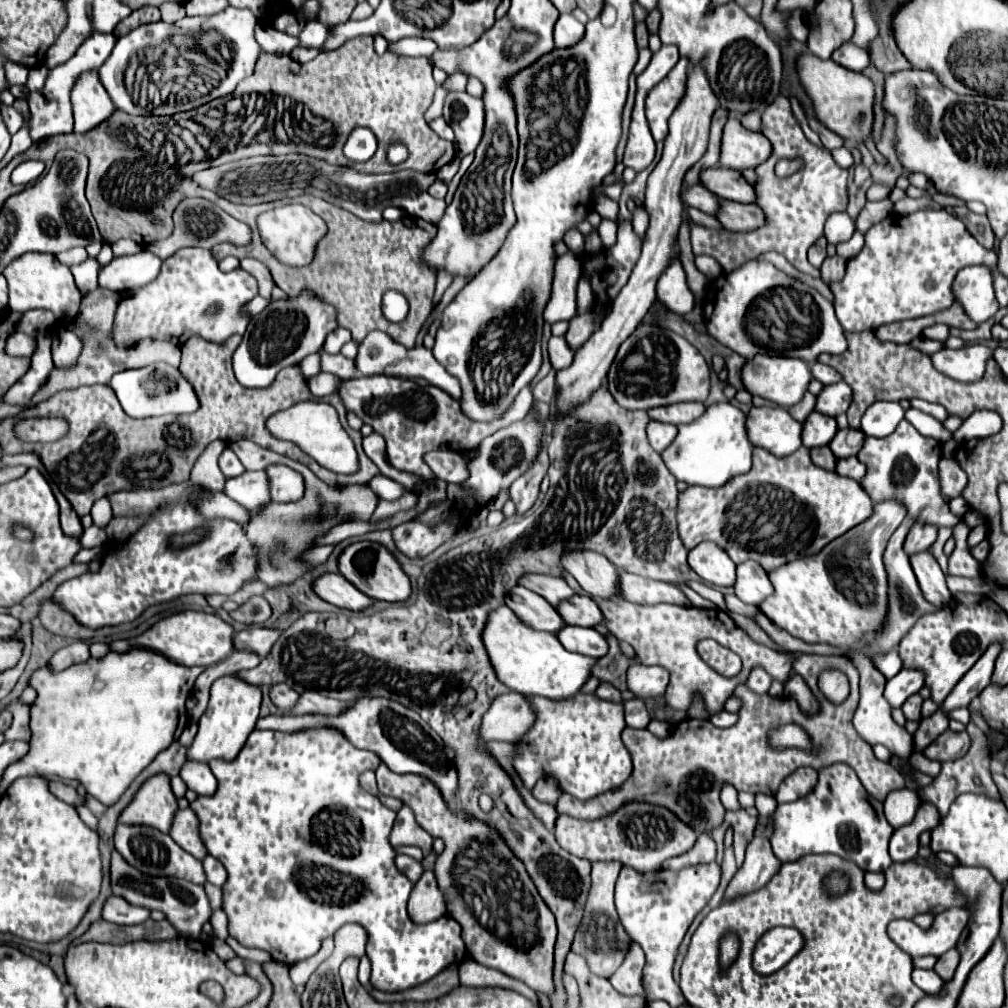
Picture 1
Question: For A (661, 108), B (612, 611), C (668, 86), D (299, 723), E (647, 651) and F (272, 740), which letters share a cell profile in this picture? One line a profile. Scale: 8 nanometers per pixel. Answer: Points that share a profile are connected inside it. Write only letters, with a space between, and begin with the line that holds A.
A C
B E
D
F

